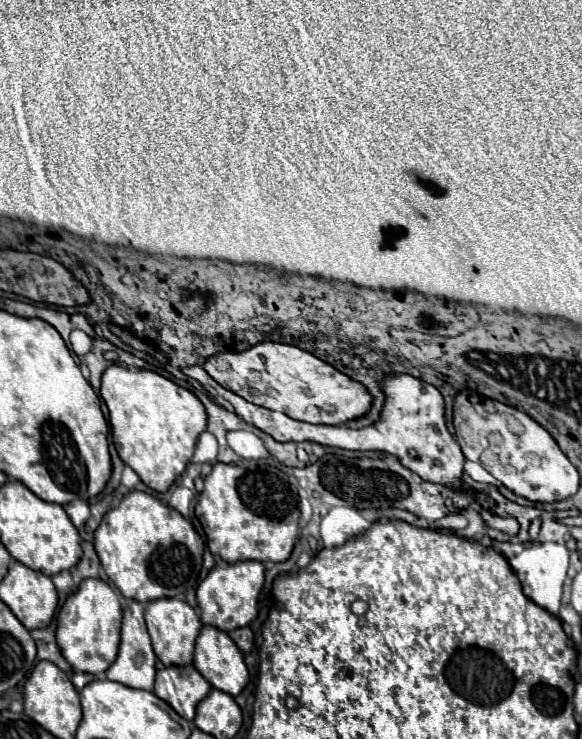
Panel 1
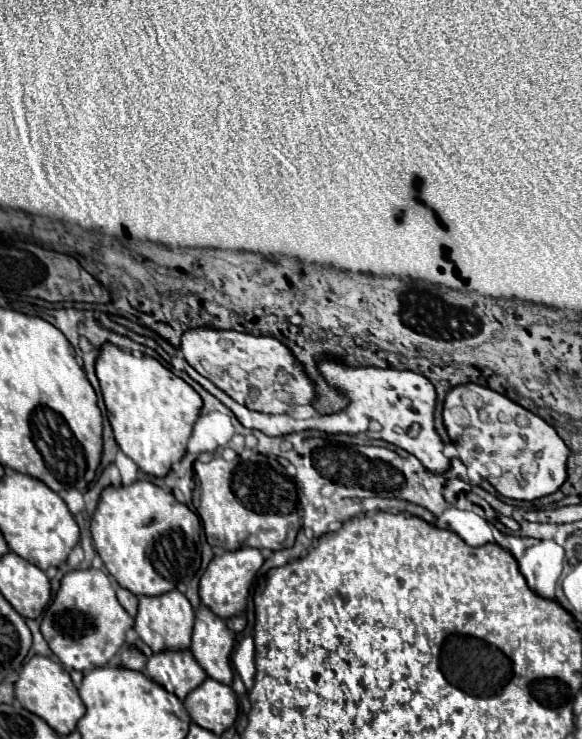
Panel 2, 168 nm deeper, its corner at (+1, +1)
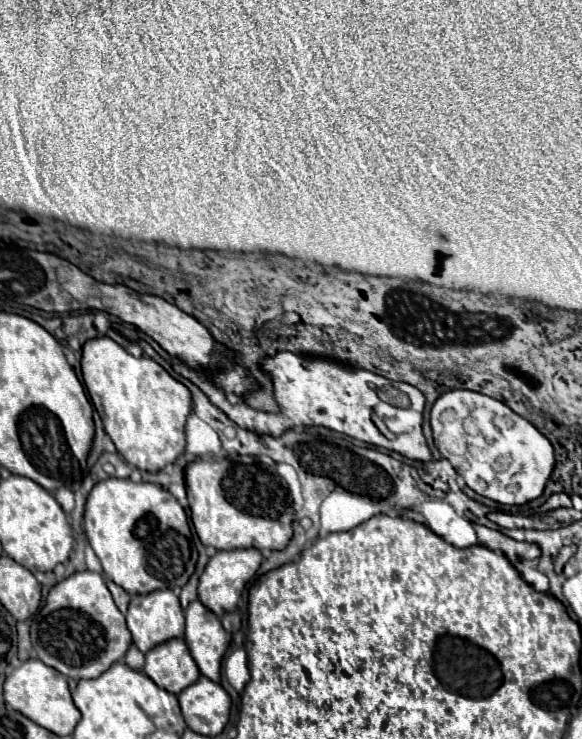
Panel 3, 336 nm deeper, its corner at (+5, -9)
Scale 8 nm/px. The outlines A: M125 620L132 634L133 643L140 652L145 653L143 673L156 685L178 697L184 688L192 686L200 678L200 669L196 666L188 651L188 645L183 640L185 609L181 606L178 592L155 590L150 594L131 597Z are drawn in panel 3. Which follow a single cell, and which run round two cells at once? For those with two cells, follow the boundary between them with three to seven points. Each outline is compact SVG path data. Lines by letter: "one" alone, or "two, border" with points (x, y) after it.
A: two, border (182, 638), (174, 637), (168, 639), (145, 653)

